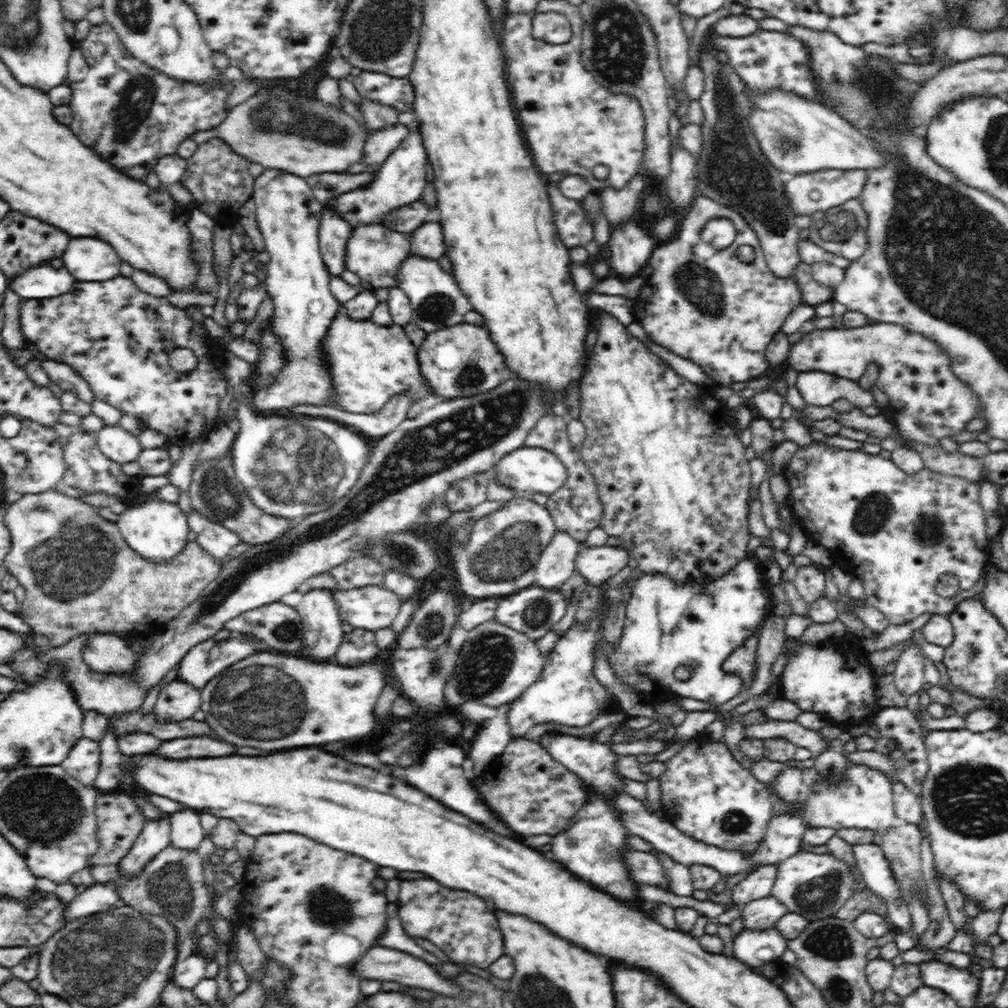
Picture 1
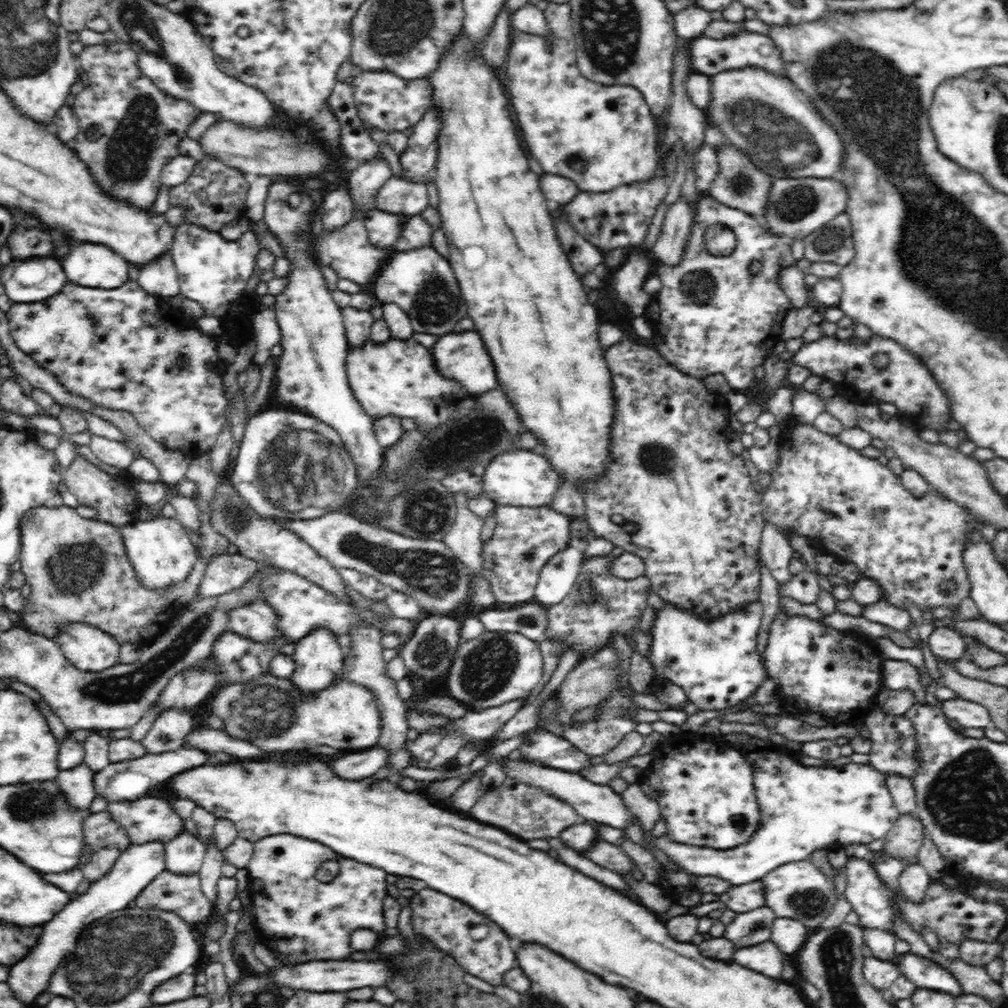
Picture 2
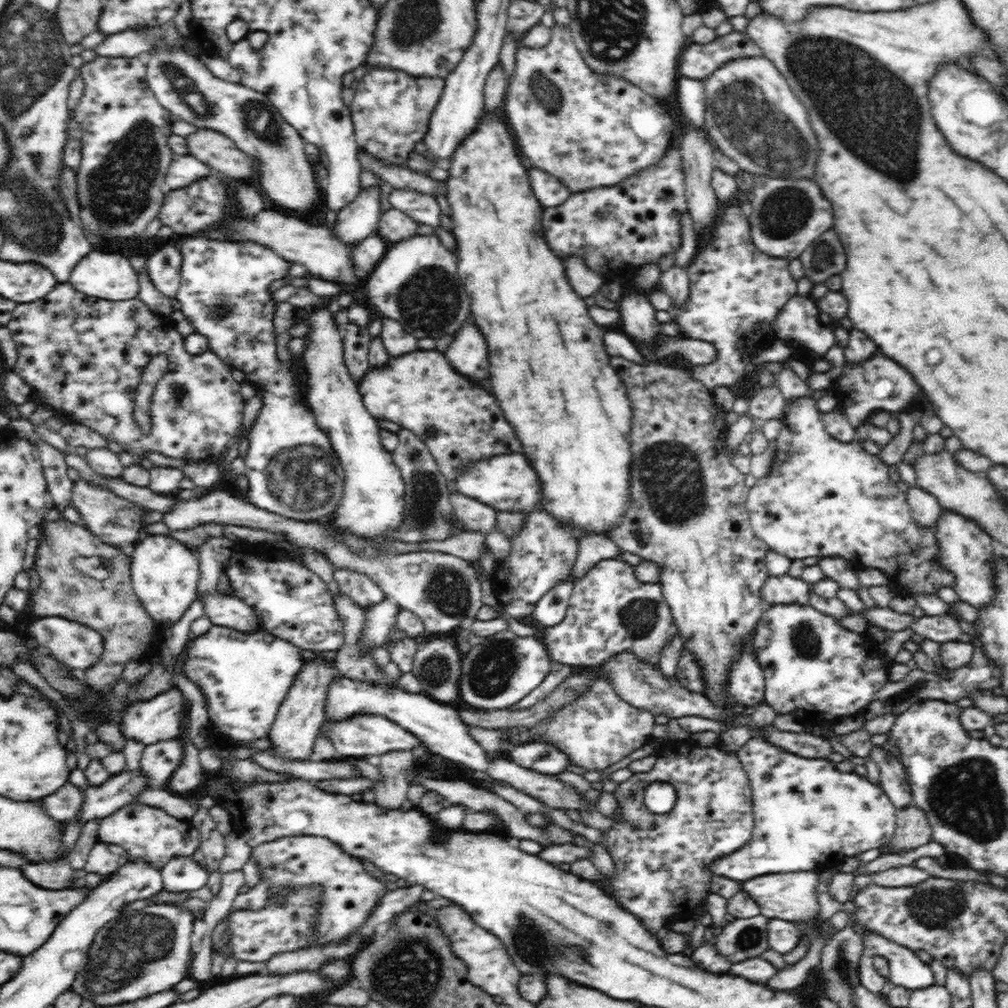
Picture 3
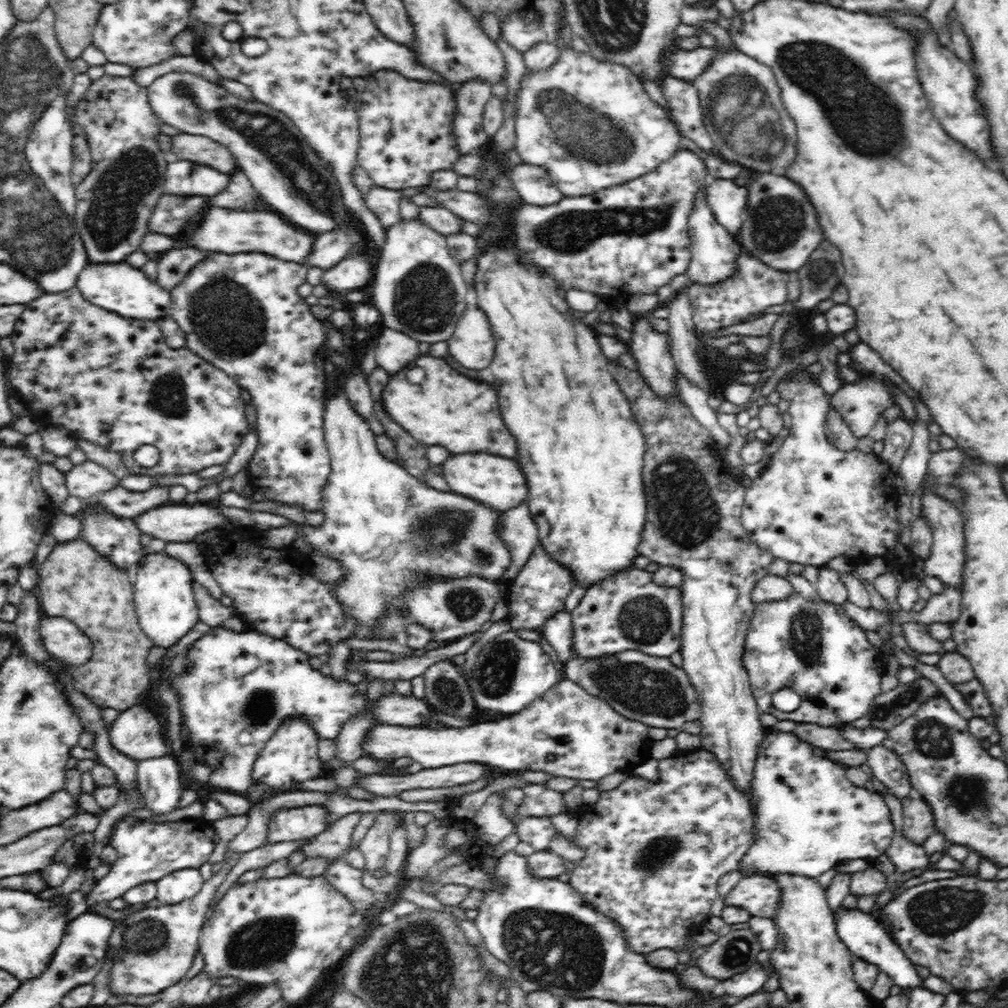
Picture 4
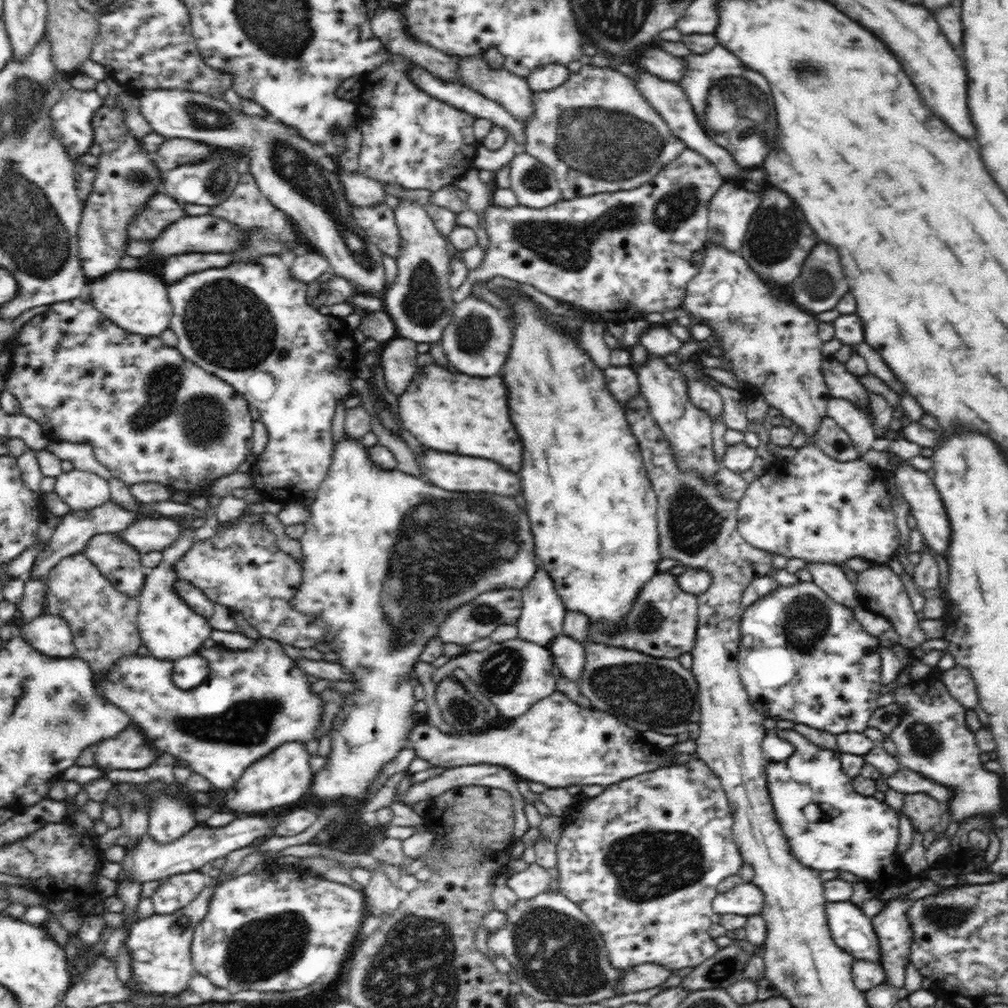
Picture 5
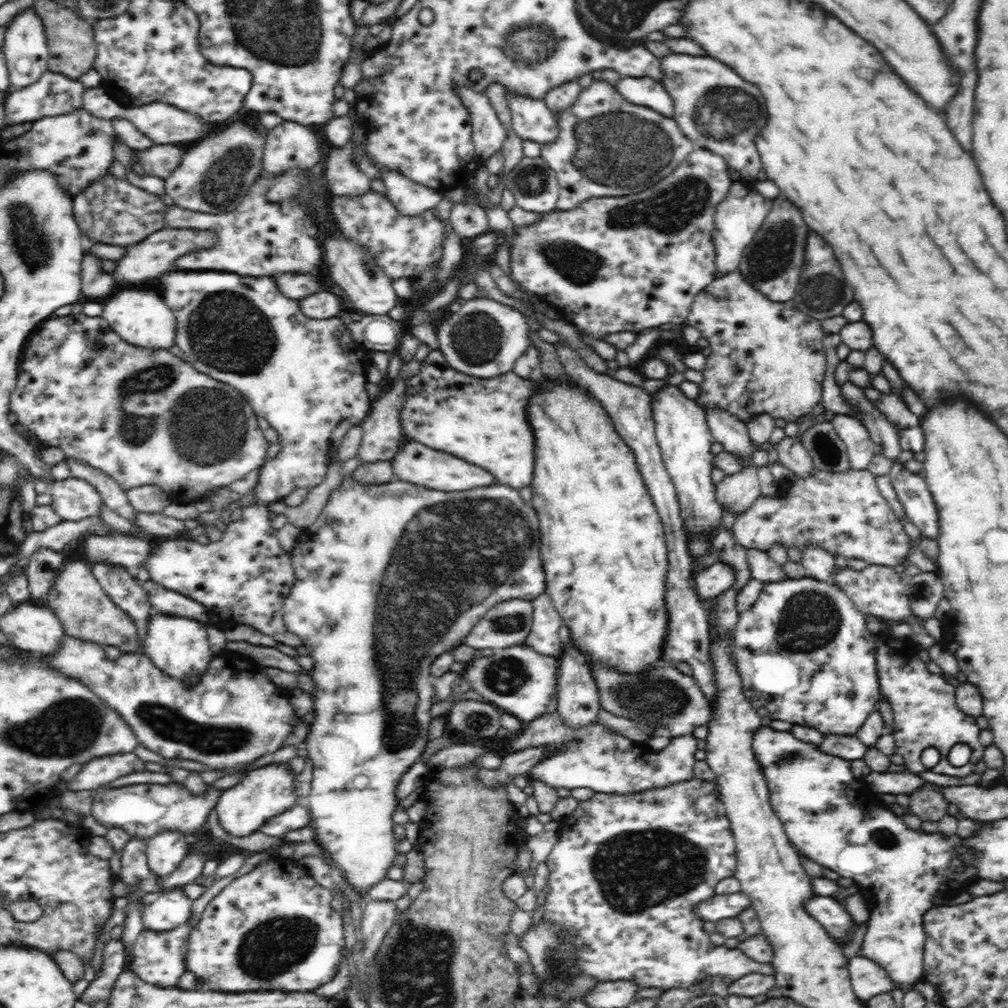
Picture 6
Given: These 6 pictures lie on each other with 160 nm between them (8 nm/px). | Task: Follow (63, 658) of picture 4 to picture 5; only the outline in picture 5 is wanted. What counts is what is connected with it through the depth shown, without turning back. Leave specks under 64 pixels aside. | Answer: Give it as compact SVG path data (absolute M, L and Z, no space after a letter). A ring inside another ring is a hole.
M43 612L35 619L18 624L19 635L38 652L54 658L74 658L75 646L70 625L61 616Z

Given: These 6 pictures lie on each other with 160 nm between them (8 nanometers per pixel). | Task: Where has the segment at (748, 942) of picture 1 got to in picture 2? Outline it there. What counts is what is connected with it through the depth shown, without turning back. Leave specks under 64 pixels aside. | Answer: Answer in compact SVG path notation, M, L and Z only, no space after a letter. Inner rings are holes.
M770 940L757 946L740 948L738 951L735 950L732 960L740 966L759 972L768 978L781 980L785 955Z

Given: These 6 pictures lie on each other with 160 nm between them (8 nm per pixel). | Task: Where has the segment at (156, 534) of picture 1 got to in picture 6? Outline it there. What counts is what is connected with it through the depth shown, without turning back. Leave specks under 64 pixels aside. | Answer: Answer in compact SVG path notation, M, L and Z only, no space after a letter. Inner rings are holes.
M155 611L147 619L147 622L146 638L142 642L141 652L160 671L180 681L186 677L195 677L197 680L201 680L206 675L210 661L216 655L210 646L207 628L204 623L191 618L160 614Z

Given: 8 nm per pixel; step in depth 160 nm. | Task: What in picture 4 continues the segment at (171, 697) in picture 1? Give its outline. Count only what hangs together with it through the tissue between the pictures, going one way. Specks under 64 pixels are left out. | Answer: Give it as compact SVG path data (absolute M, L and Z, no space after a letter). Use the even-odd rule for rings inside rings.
M173 755L146 758L137 762L136 778L145 807L152 814L178 810L185 788L180 781L180 765Z

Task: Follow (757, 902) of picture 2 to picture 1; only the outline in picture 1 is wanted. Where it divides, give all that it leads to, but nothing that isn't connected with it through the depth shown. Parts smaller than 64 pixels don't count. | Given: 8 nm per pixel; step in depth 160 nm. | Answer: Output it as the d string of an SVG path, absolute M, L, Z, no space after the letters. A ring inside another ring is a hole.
M766 864L746 876L732 889L732 899L736 905L746 905L754 900L771 896L778 876L778 864Z

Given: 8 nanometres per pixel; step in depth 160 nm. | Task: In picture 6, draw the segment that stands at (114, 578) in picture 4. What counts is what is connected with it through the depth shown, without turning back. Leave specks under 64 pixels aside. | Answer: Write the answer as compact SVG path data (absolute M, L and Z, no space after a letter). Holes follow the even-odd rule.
M67 560L42 602L58 617L66 635L99 645L116 646L122 653L141 652L136 624L103 591L90 567L86 561Z

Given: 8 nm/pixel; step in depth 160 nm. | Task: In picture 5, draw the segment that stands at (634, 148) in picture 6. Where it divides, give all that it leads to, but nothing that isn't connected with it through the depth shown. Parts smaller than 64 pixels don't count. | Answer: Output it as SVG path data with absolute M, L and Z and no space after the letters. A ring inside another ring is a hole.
M583 65L570 78L548 92L533 92L534 114L524 124L526 142L521 151L550 167L556 175L563 200L572 200L600 192L633 190L648 184L659 171L678 158L687 146L670 130L660 113L635 87L635 82L610 67Z

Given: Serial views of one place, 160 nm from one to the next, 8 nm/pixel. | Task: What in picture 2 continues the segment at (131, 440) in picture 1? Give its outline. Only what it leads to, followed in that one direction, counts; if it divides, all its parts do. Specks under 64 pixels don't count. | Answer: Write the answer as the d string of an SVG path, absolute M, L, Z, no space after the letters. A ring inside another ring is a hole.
M97 435L91 438L88 450L98 458L98 461L123 470L130 467L130 464L136 459L136 454L124 443L108 440Z

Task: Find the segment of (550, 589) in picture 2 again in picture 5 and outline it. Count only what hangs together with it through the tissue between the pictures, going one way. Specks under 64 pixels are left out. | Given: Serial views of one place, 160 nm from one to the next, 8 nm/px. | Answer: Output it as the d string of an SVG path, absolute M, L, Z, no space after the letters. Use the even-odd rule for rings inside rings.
M560 634L550 642L548 649L553 654L553 662L560 670L560 675L570 682L578 682L585 668L586 651L583 644L571 636Z

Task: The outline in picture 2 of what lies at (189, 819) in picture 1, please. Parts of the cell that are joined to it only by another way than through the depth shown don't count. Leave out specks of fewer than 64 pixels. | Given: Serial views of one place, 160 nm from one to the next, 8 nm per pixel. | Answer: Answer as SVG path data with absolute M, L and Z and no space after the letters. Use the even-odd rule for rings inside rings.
M184 829L165 844L165 870L172 874L199 874L204 855L202 839Z

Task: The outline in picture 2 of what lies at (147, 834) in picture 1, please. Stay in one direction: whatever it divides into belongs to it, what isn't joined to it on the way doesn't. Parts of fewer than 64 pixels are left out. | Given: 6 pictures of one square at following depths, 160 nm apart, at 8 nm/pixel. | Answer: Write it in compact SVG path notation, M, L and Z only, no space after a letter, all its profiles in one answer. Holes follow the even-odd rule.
M152 840L146 844L131 844L121 852L110 872L97 882L90 884L84 894L72 900L54 919L47 922L42 930L38 944L32 948L28 956L22 958L9 968L5 980L15 992L16 1000L22 1004L32 1004L38 994L48 990L50 978L54 970L60 966L62 958L76 952L77 941L83 936L90 924L105 918L111 913L126 909L130 902L136 901L142 890L165 870L165 845Z

